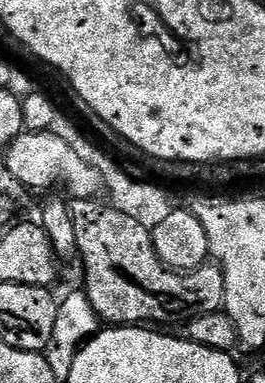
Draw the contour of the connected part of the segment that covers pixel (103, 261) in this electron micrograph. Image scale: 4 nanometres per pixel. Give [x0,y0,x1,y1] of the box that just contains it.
[69,198,225,325]

